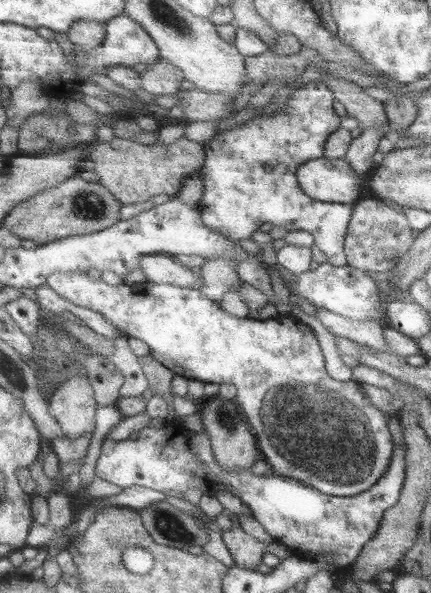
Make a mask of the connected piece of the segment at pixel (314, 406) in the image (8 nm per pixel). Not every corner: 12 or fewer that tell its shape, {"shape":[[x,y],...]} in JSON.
{"shape":[[47,284],[177,376],[232,383],[270,470],[332,496],[390,468],[389,416],[309,325],[199,289]]}

